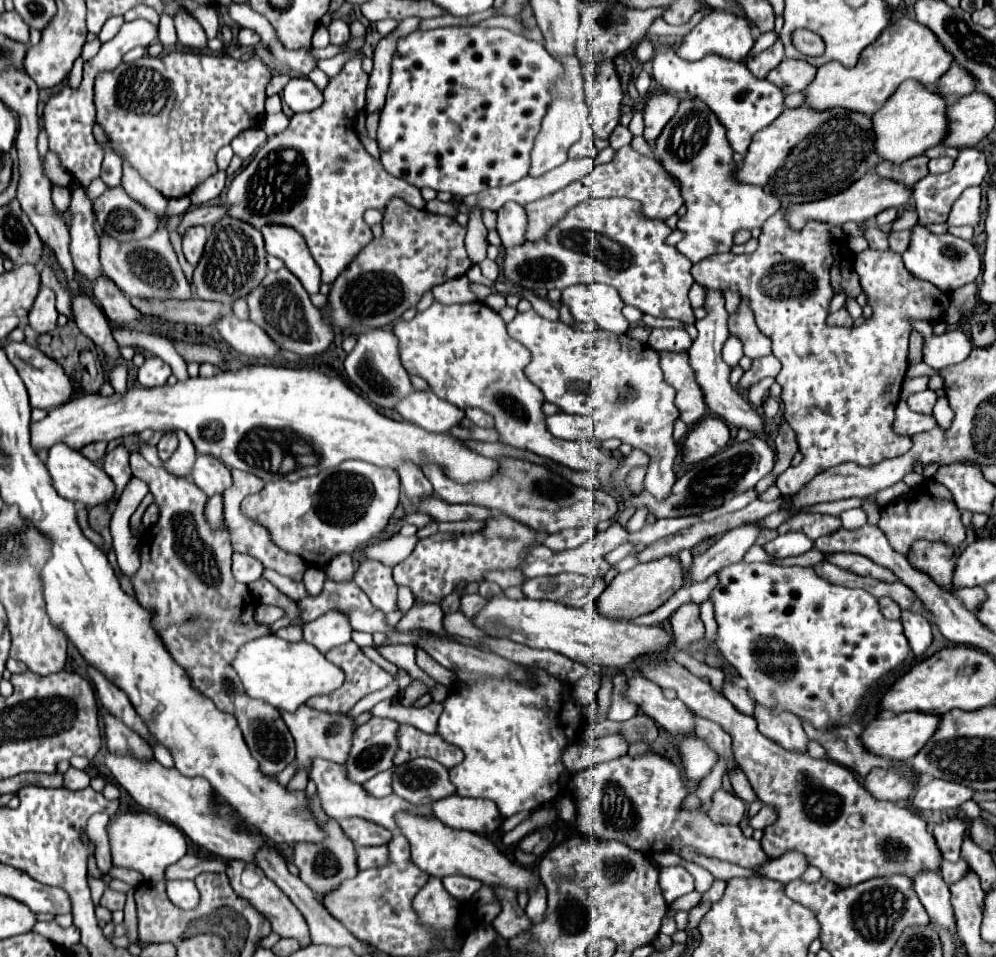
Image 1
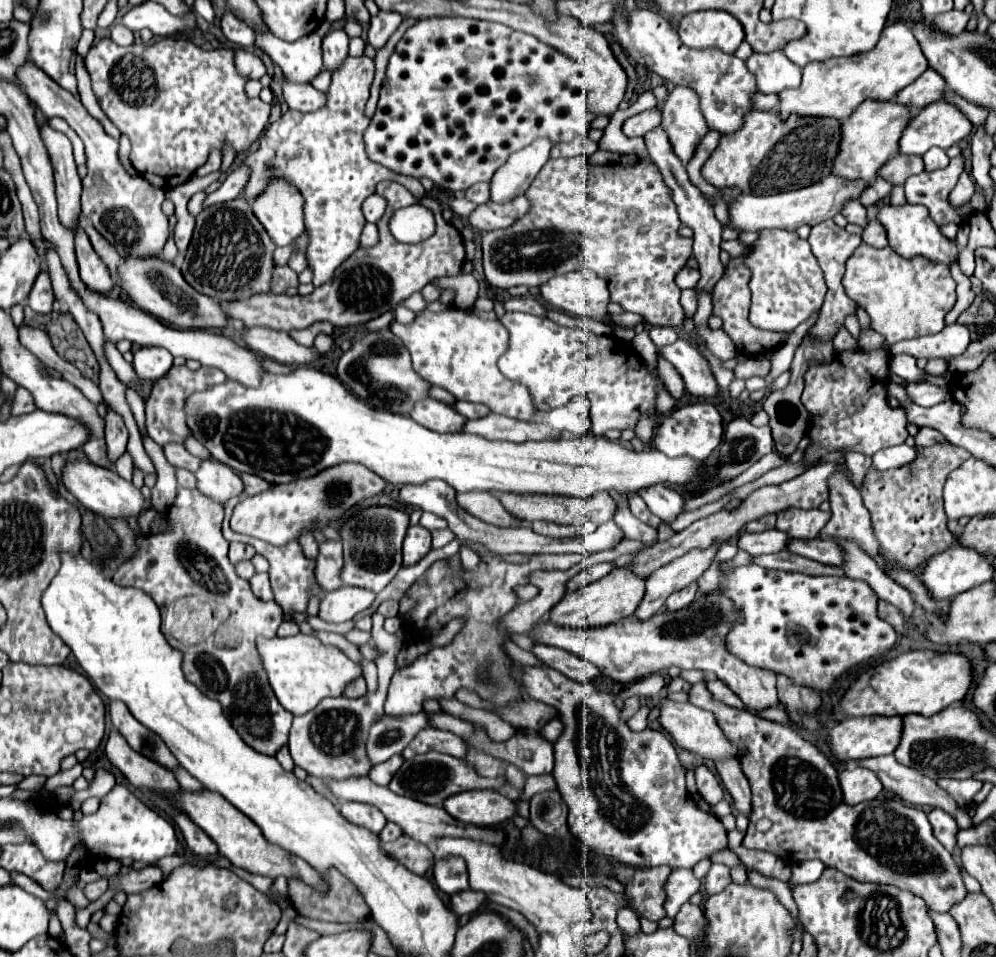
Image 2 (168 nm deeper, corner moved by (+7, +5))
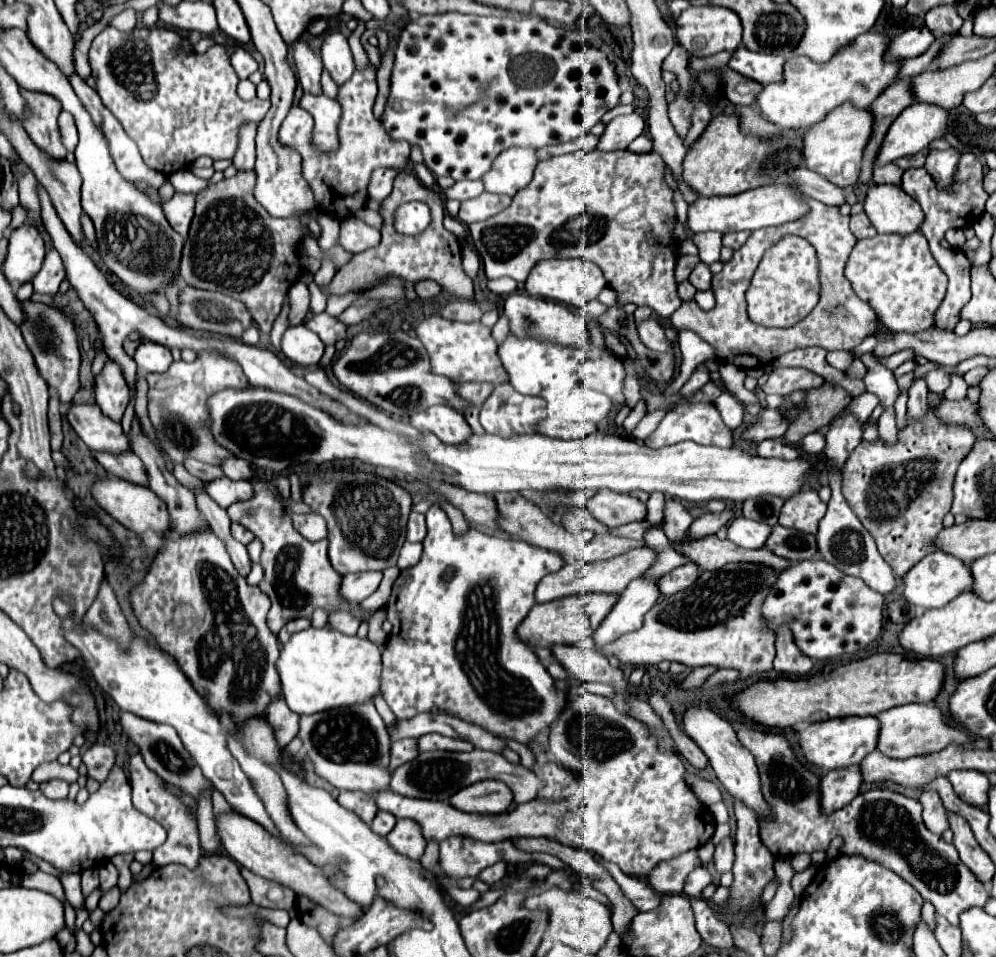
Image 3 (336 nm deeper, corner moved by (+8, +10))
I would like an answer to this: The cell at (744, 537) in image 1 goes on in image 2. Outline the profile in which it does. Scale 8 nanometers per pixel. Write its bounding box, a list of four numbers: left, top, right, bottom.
[633,542,721,620]

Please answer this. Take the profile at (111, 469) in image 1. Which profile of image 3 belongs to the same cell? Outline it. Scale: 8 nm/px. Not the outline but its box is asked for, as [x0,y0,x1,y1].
[96,361,128,423]

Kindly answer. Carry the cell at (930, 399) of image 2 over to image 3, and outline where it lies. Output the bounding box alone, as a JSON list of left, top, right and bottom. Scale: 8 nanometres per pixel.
[924,369,950,395]

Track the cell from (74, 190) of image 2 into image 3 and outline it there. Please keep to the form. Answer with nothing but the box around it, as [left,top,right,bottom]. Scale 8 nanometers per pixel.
[24,91,66,161]

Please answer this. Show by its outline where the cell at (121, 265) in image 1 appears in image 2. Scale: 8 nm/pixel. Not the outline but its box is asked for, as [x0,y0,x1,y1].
[117,258,229,328]

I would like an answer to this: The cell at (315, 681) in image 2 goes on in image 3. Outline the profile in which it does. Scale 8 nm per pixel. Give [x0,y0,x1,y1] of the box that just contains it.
[276,629,380,715]

